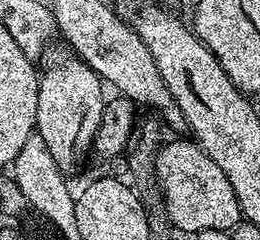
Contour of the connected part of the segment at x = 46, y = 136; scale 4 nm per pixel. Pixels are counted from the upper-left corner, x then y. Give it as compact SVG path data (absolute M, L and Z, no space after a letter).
M68 54L56 68L42 69L37 94L37 118L35 132L49 146L53 162L64 174L75 172L93 152L97 126L101 126L101 114L105 103L105 84L83 60Z

